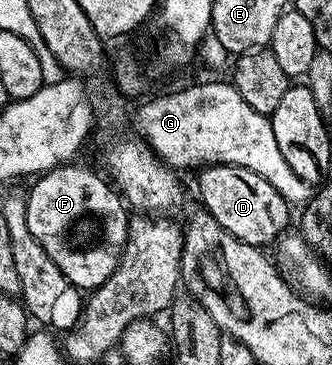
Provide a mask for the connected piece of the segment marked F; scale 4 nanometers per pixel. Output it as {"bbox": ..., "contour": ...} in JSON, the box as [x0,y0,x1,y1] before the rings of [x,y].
{"bbox":[25,166,129,289],"contour":[[[75,166],[54,167],[32,182],[35,184],[31,192],[25,195],[27,224],[29,233],[41,241],[41,249],[73,286],[94,289],[111,276],[119,263],[127,240],[129,211],[116,188],[102,174]]]}

